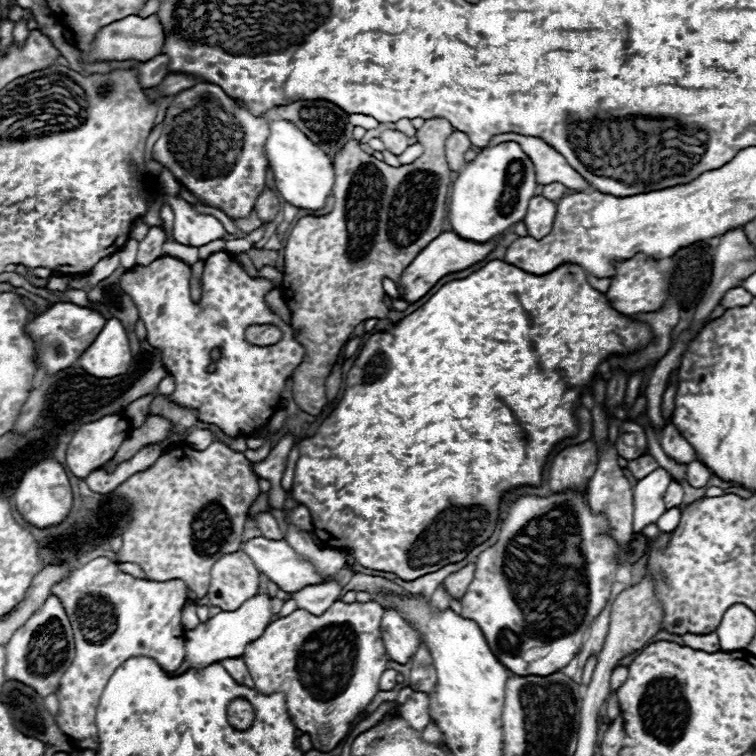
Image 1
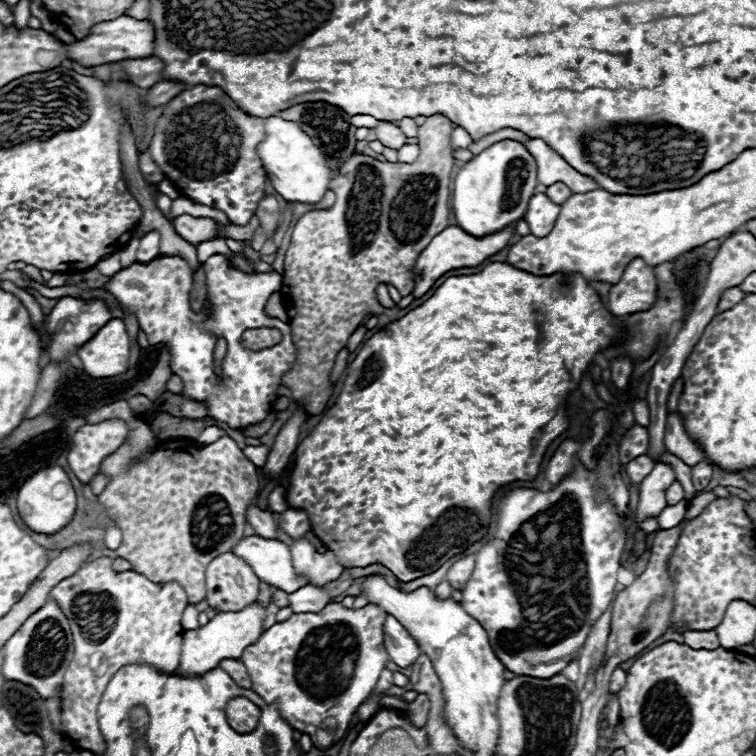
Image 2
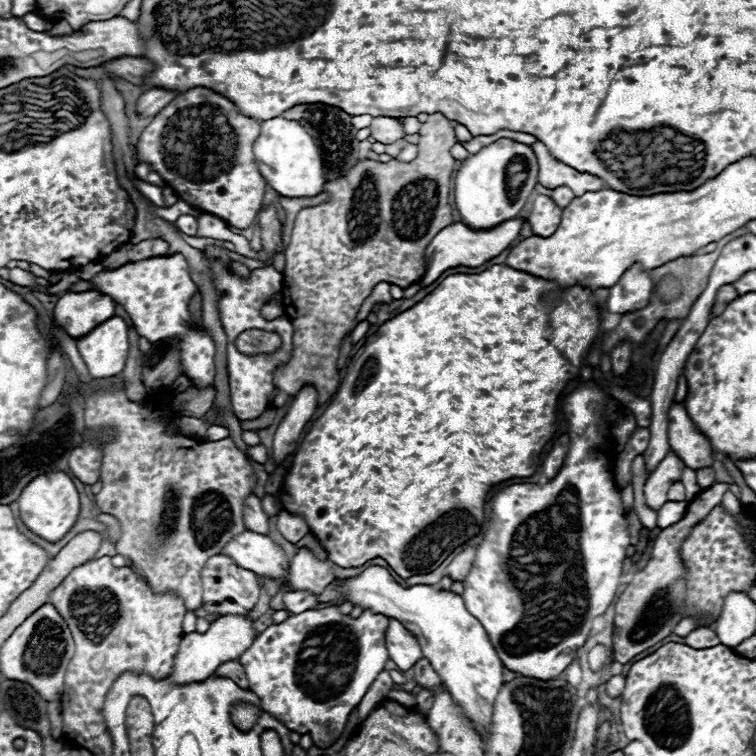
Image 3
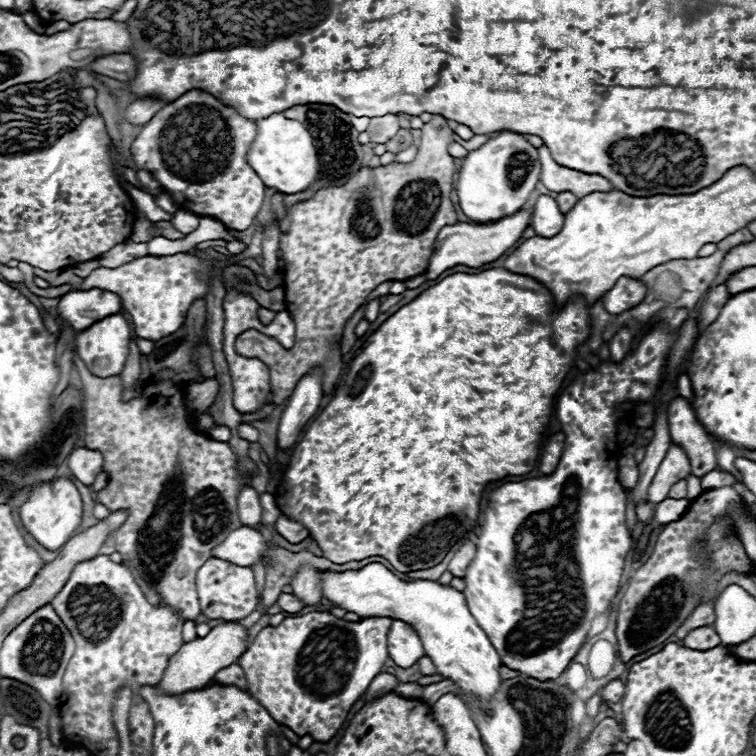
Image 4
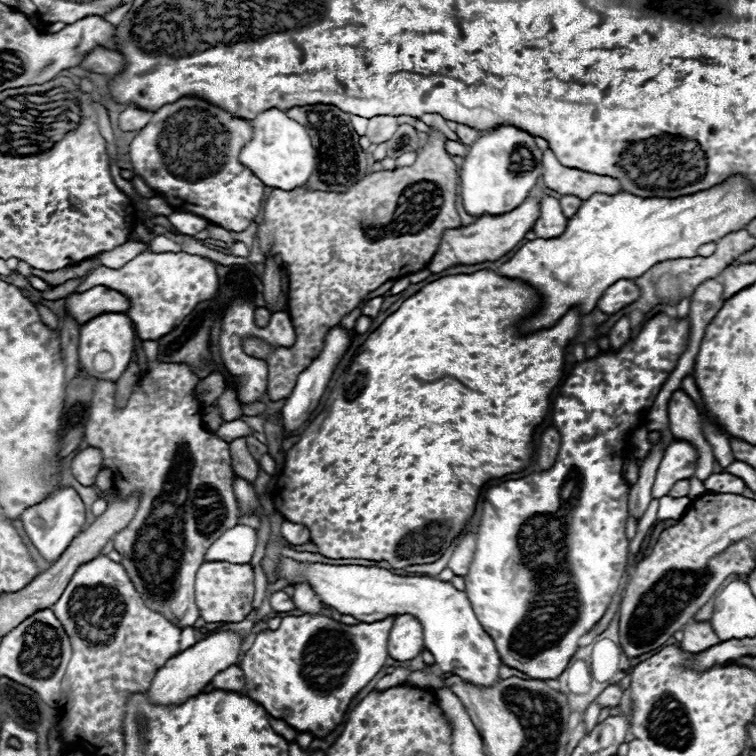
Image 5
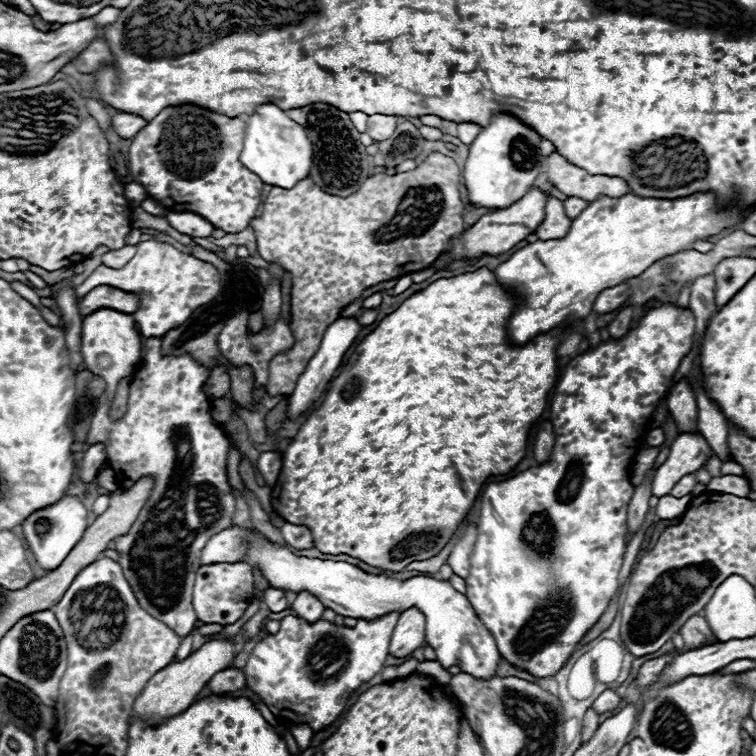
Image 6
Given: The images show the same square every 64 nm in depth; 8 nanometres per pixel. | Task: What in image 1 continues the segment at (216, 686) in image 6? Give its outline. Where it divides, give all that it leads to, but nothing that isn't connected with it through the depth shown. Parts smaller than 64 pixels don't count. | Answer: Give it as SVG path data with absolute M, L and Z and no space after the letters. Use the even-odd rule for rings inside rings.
M226 658L226 660L222 660L220 664L228 670L228 674L230 674L238 684L244 684L244 686L250 686L250 688L254 686L252 676L250 676L250 672L248 672L248 668L246 668L246 664L244 664L242 658Z

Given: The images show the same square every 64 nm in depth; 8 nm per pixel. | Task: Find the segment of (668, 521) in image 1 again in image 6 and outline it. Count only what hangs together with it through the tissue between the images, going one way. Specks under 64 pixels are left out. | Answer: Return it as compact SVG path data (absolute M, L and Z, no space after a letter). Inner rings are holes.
M692 494L688 496L682 496L682 498L674 498L674 496L664 496L660 498L658 506L656 506L656 516L660 520L672 520L672 518L678 518L686 512L688 504L692 500Z

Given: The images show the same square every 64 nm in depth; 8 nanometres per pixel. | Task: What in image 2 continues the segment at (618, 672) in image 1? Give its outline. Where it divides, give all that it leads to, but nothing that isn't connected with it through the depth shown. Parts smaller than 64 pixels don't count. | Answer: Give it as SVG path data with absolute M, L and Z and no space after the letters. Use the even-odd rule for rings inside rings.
M616 668L614 674L612 674L612 678L610 678L610 692L616 694L618 690L622 690L624 682L626 682L626 672L622 668Z

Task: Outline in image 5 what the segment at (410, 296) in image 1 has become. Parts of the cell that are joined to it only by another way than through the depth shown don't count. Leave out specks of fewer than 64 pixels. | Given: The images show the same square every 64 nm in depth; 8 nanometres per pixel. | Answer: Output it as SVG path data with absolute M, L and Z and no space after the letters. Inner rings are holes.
M526 198L516 210L500 216L482 216L470 226L460 226L460 228L450 228L444 230L440 246L428 264L428 270L432 274L440 274L446 268L452 268L456 264L480 264L480 262L494 262L506 252L510 252L528 230L532 230L540 210L538 210L538 198Z

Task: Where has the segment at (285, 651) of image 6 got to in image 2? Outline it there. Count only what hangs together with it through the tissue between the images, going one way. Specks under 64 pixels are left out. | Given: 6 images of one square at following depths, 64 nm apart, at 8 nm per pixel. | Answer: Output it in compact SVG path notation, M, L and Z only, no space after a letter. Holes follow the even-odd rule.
M330 602L322 612L298 612L284 622L276 622L262 636L244 650L240 660L244 662L248 676L252 678L252 690L266 702L278 700L278 708L288 724L312 738L314 748L326 750L334 746L348 730L358 706L366 702L376 688L380 672L386 668L388 652L384 648L384 618L386 612L376 604L366 604L358 610L344 608L340 602Z

